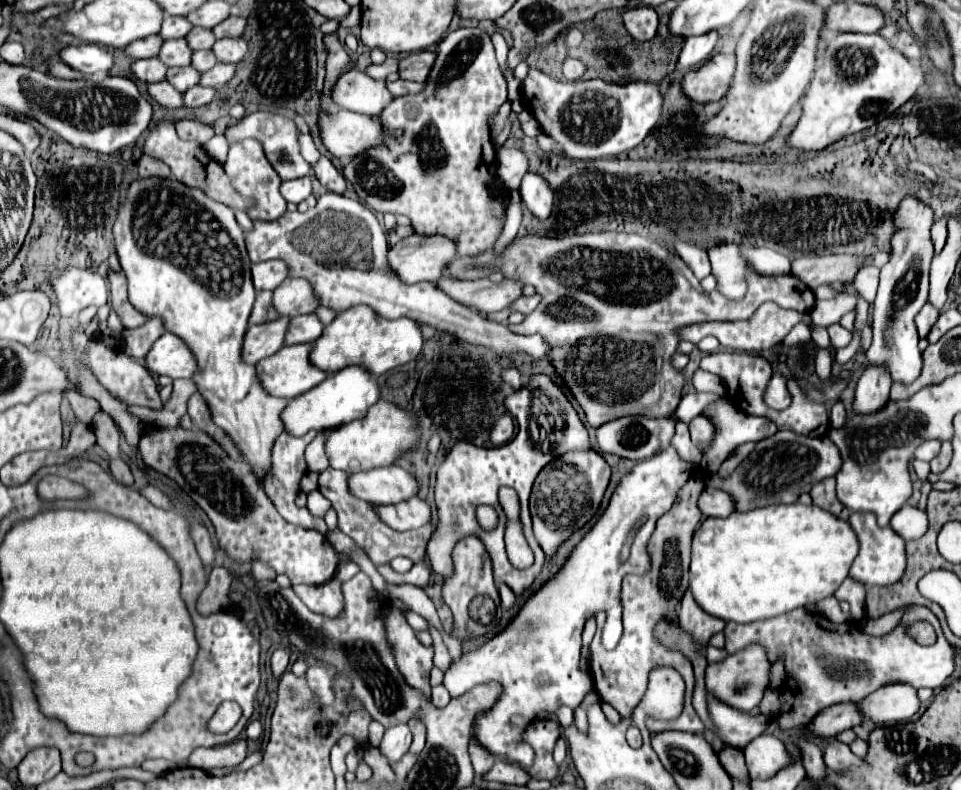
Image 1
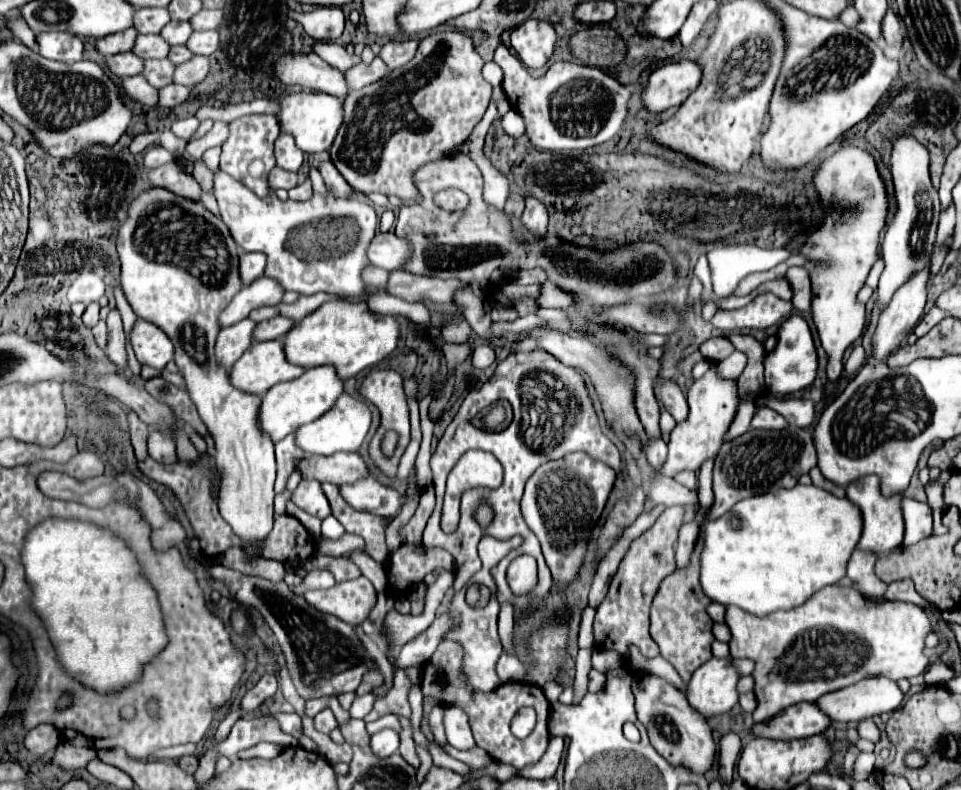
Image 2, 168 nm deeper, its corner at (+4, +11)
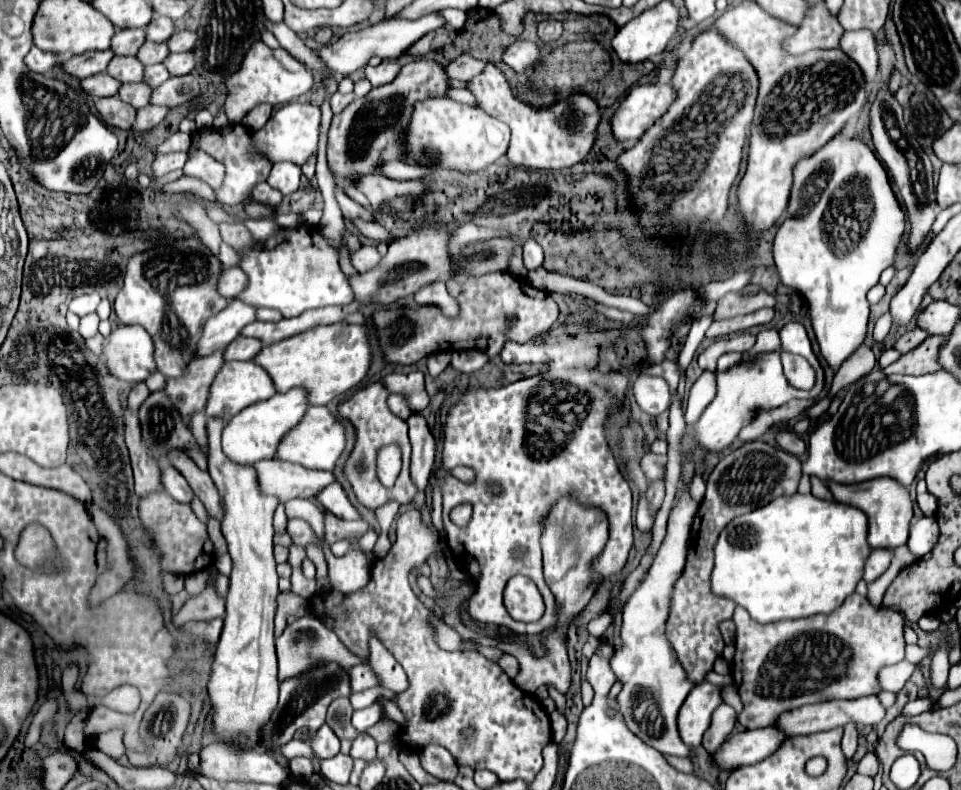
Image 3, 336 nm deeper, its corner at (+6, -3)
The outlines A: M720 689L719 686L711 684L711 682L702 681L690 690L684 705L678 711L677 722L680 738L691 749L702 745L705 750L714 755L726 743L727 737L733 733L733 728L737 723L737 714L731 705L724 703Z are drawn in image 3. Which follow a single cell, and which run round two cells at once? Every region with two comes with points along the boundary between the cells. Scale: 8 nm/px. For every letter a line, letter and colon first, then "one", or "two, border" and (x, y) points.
A: two, border (723, 703), (713, 711), (709, 726), (702, 736), (702, 744)

